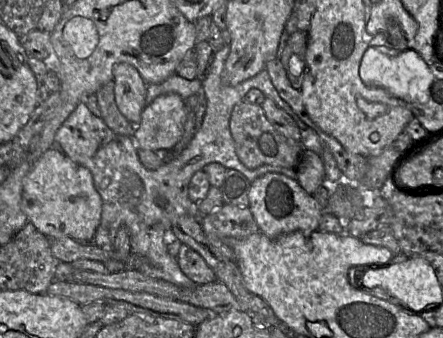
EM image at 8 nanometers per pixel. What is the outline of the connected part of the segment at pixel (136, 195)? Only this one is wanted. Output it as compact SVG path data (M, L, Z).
M224 45L220 49L214 61L209 66L207 76L203 78L201 94L206 101L206 110L199 129L181 153L165 161L158 169L147 169L139 160L137 154L138 146L133 138L113 132L102 118L92 114L83 102L80 102L76 106L75 110L58 128L54 137L53 148L59 148L74 162L86 167L90 171L95 189L101 197L101 220L92 239L92 244L101 249L113 249L108 229L117 229L123 226L129 234L132 255L142 258L160 269L165 274L162 280L187 288L194 287L197 284L181 271L176 257L168 253L164 237L166 230L170 228L170 221L179 215L195 215L200 220L200 215L197 215L194 203L188 197L188 187L194 173L203 170L210 163L220 163L226 169L239 171L251 182L268 173L282 174L294 180L297 177L296 169L275 165L264 165L257 169L249 169L238 158L230 132L229 121L234 107L240 103L240 100L235 100L231 96L234 92L234 87L233 89L229 89L229 83L225 80L224 65L229 49L230 45Z

